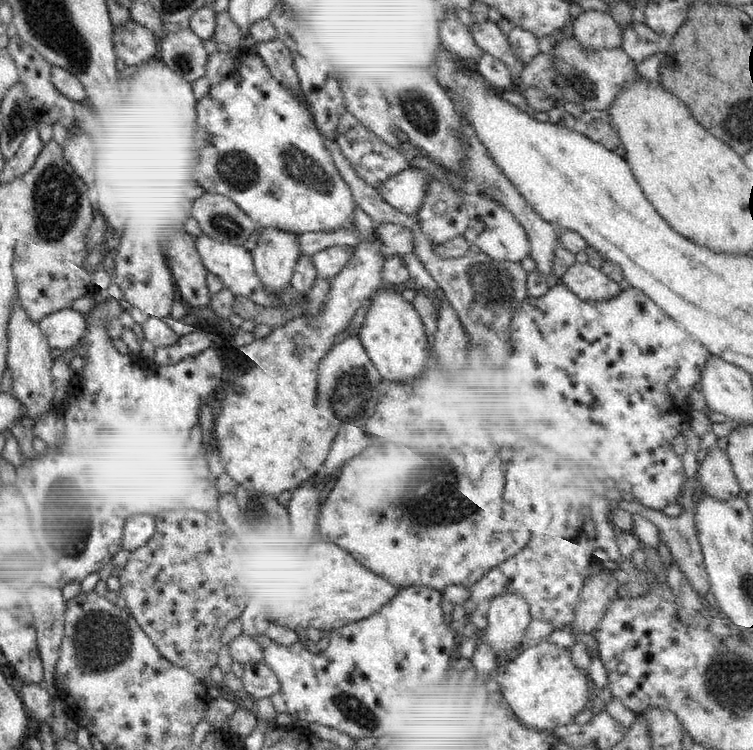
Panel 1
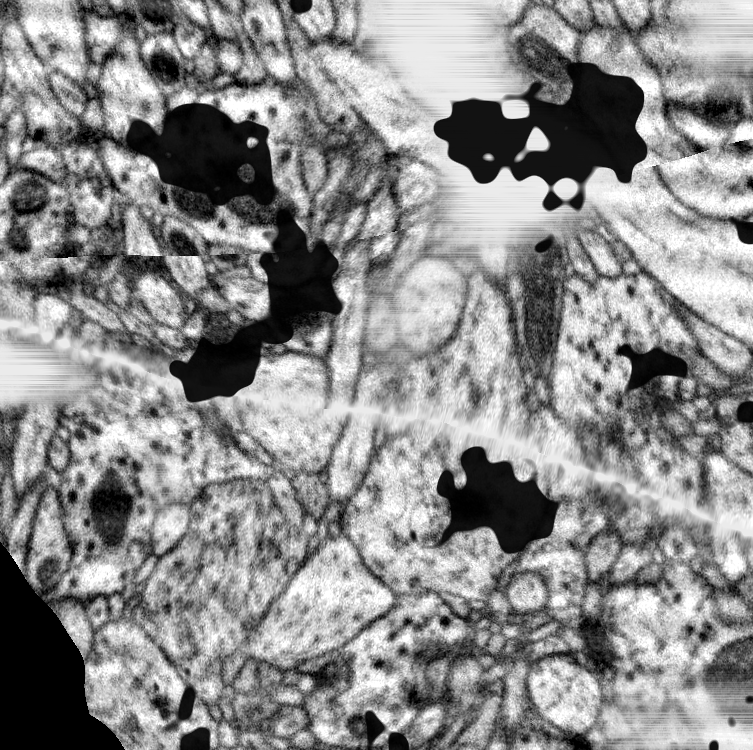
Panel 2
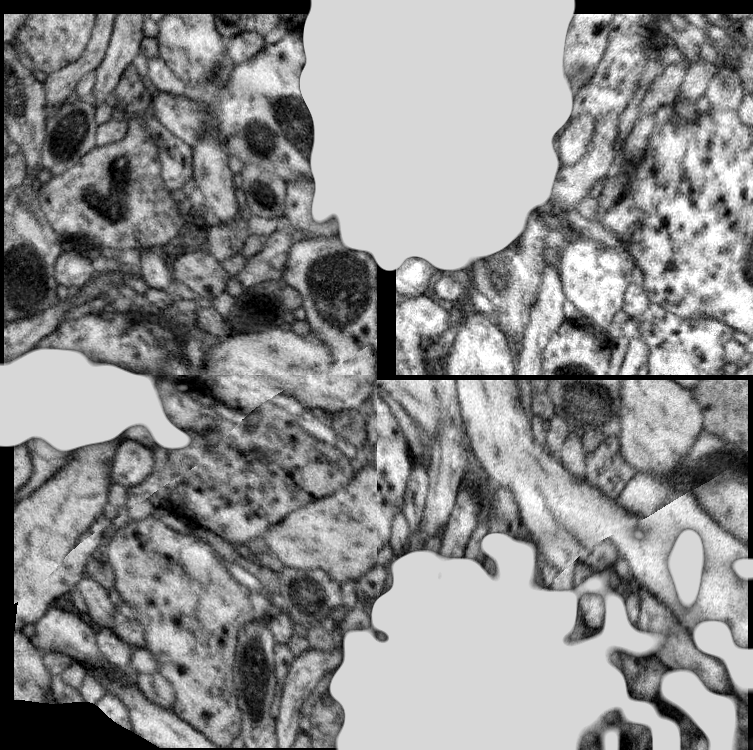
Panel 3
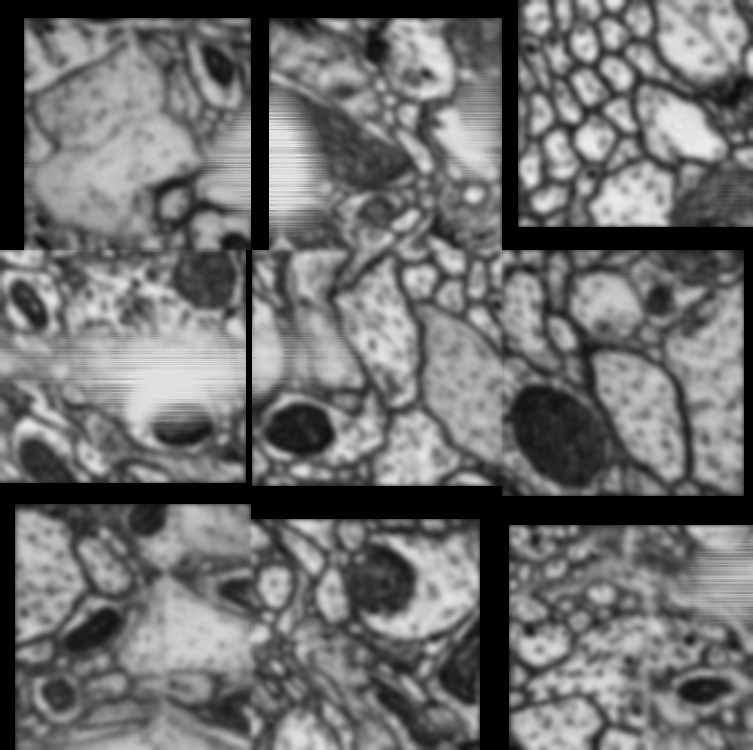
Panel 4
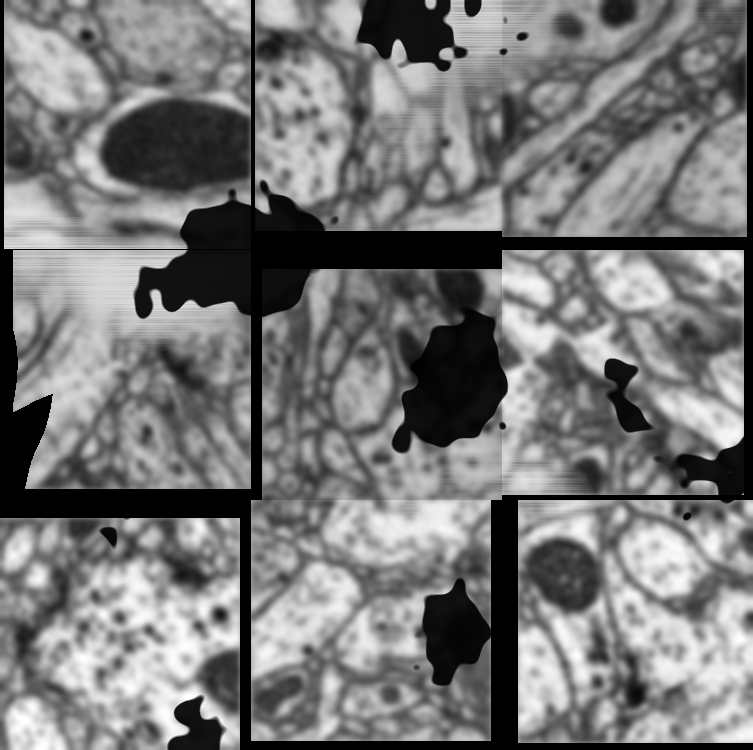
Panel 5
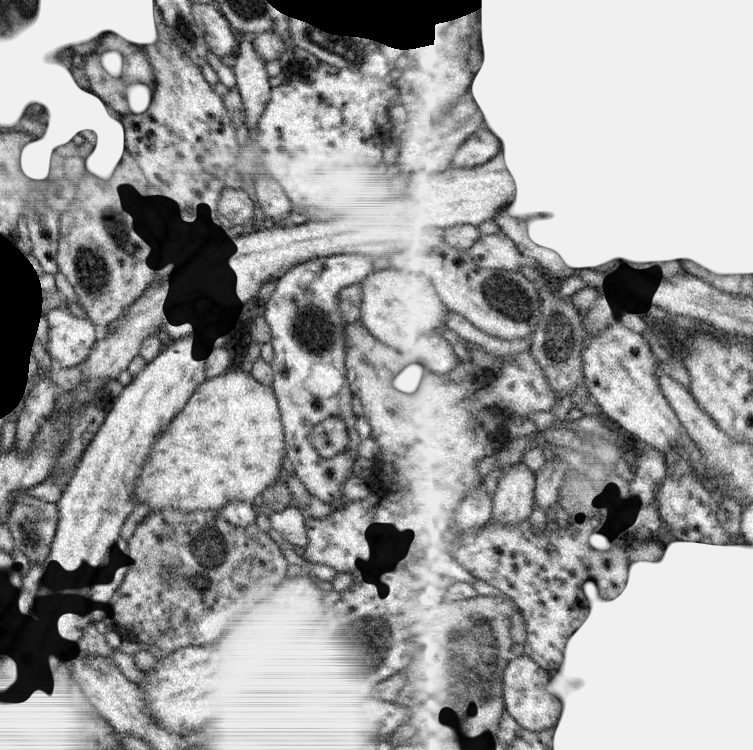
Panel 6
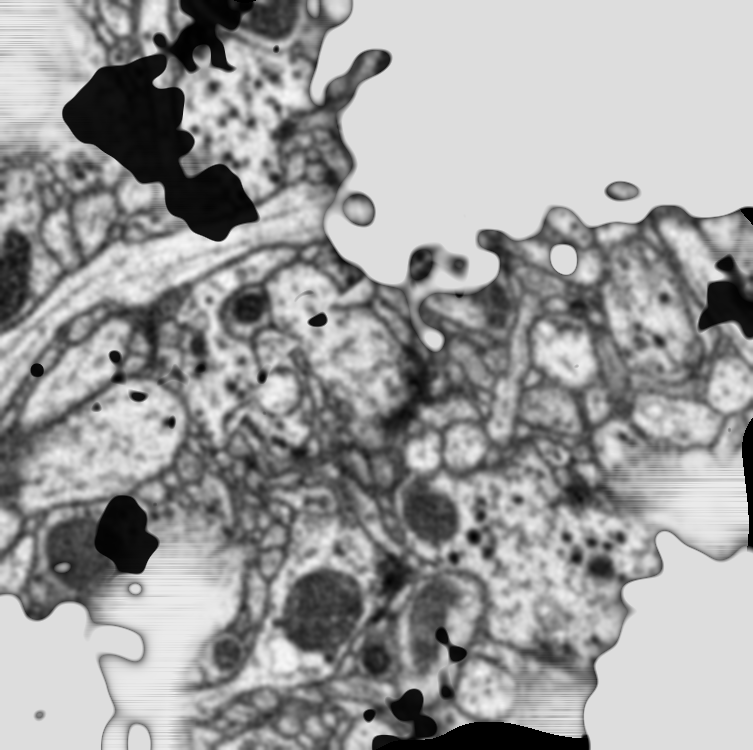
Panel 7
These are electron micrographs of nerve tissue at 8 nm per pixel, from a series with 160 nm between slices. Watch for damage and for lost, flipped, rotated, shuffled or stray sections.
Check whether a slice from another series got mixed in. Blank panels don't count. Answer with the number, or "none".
4

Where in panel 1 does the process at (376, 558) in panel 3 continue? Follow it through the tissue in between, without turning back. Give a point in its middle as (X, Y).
(329, 589)

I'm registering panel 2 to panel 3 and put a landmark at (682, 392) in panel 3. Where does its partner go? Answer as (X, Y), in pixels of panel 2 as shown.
(628, 35)

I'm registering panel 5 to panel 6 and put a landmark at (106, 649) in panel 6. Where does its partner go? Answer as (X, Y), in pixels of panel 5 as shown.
(160, 376)

